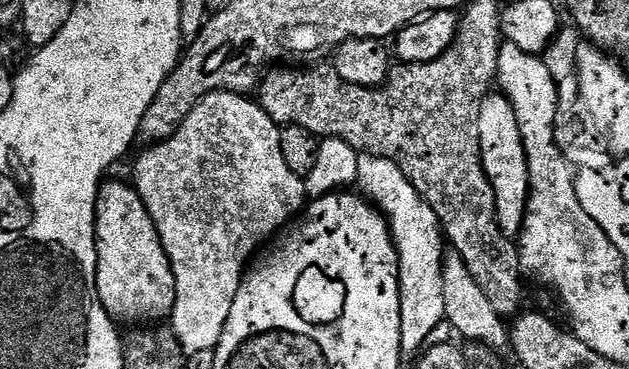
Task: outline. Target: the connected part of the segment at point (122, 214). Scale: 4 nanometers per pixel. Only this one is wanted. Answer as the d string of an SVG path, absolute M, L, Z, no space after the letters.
M107 179L98 190L95 206L95 248L98 255L96 266L96 286L100 302L115 322L137 325L139 322L162 322L174 311L176 302L176 278L170 265L168 254L160 242L154 220L144 206L140 194L129 183Z

